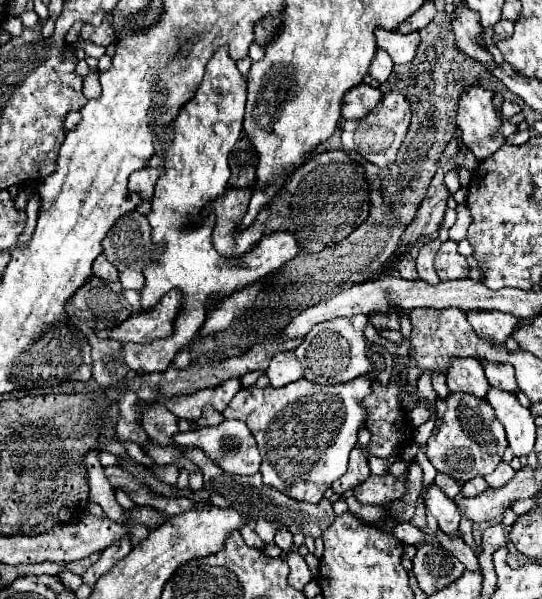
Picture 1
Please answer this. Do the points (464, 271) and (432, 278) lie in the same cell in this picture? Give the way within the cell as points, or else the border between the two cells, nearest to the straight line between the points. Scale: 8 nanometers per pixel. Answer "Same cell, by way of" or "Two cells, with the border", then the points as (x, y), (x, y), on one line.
Two cells, with the border (440, 281), (439, 275), (435, 270), (434, 261), (442, 243)

